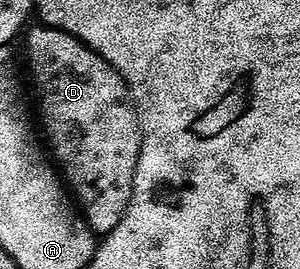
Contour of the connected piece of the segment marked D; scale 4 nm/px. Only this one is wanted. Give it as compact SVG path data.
M32 27L26 33L27 64L31 67L35 88L39 91L39 112L43 115L43 128L47 131L47 140L51 143L52 150L55 151L54 159L65 177L66 187L73 193L83 219L96 237L102 238L117 230L121 218L125 218L129 210L135 171L143 145L143 129L129 89L114 66L105 63L76 36L62 32L59 28L38 27Z

